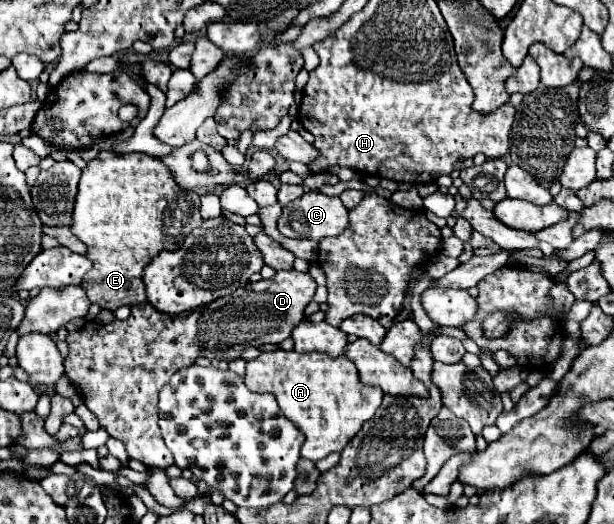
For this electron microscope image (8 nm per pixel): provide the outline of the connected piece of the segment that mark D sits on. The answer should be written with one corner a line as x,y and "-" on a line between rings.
277,271
273,279
249,283
229,297
221,297
193,313
169,317
149,303
131,307
127,321
103,325
85,323
83,329
69,333
69,357
65,361
67,377
79,387
83,403
95,413
107,433
125,443
127,455
145,467
165,469
173,465
161,429
159,429
159,389
169,377
189,367
197,357
235,361
249,345
281,343
305,317
305,307
315,295
315,281
309,273

